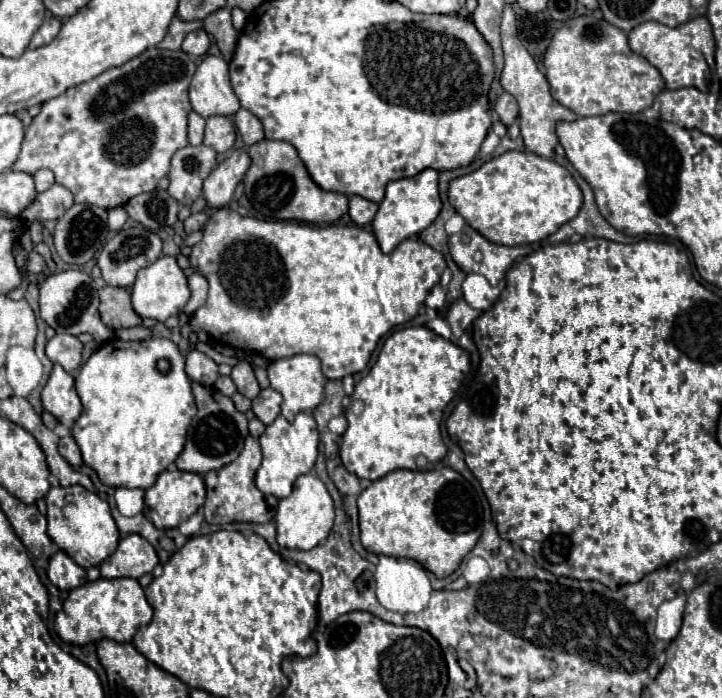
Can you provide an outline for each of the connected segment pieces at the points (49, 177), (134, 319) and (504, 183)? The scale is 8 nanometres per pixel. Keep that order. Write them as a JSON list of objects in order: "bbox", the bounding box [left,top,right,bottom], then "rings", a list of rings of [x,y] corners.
[{"bbox":[33,168,55,192],"rings":[[[45,168],[37,170],[37,172],[33,174],[33,180],[35,180],[35,190],[37,190],[37,192],[43,192],[43,190],[47,190],[47,188],[51,188],[51,186],[55,184],[53,172],[49,172],[49,170],[45,170]]]},{"bbox":[99,286,141,330],"rings":[[[103,286],[99,288],[99,314],[109,330],[133,328],[141,324],[141,316],[131,306],[131,294],[127,288]]]},{"bbox":[449,152,581,246],"rings":[[[505,152],[471,174],[449,182],[449,202],[463,220],[487,240],[505,246],[519,246],[543,240],[577,216],[581,190],[567,168],[533,152]]]}]

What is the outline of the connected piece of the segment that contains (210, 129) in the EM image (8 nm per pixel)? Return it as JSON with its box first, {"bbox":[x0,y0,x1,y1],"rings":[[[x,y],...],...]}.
{"bbox":[205,116,237,152],"rings":[[[211,116],[207,118],[207,128],[205,128],[205,146],[215,148],[217,152],[227,152],[233,148],[237,138],[235,124],[227,116]]]}

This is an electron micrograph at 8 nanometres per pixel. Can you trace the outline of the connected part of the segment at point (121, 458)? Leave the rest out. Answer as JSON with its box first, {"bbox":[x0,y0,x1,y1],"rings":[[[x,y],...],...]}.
{"bbox":[71,338,197,490],"rings":[[[119,338],[103,344],[93,356],[81,366],[75,388],[83,402],[83,412],[75,420],[71,432],[77,440],[83,460],[91,466],[99,480],[107,486],[143,488],[147,490],[157,476],[167,470],[183,450],[187,428],[197,414],[197,406],[191,394],[191,380],[185,370],[185,356],[179,352],[175,342],[167,338],[149,338],[123,342]]]}

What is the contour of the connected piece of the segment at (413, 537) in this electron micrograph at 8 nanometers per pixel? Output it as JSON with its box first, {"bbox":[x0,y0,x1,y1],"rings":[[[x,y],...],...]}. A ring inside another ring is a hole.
{"bbox":[357,466,481,578],"rings":[[[441,466],[435,470],[393,470],[387,476],[375,480],[357,498],[361,544],[373,554],[385,554],[393,558],[413,558],[437,578],[453,574],[463,556],[477,544],[481,536],[481,510],[475,500],[471,484],[453,468]]]}

